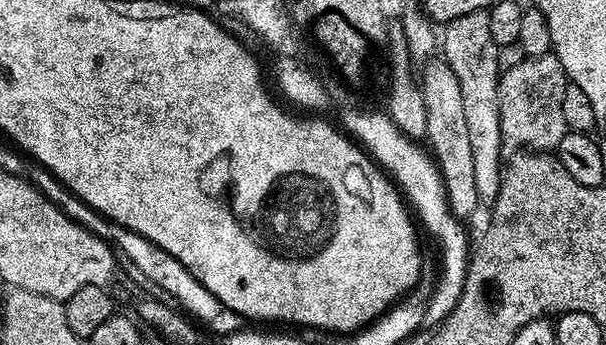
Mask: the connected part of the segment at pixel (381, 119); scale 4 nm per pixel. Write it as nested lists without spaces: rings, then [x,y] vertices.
[[[375,112],[372,118],[361,119],[352,127],[351,134],[368,151],[373,161],[393,179],[394,186],[400,190],[420,229],[424,233],[426,230],[430,240],[437,245],[435,254],[440,259],[440,270],[434,291],[426,301],[421,322],[422,327],[436,328],[443,320],[447,320],[447,316],[451,316],[451,312],[455,312],[455,304],[459,304],[459,296],[463,296],[463,284],[471,253],[471,238],[469,242],[468,232],[461,227],[464,225],[449,208],[445,181],[441,178],[441,170],[432,153],[420,141],[408,138],[389,119],[388,113]]]

